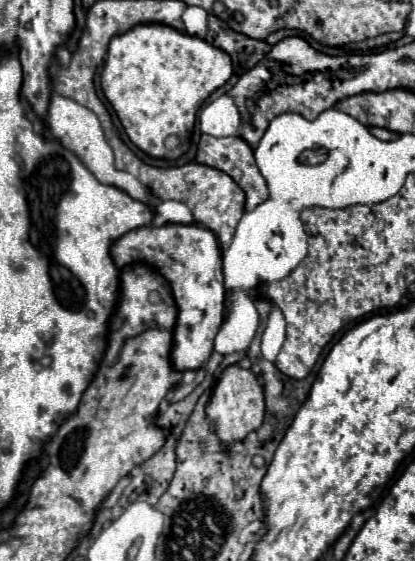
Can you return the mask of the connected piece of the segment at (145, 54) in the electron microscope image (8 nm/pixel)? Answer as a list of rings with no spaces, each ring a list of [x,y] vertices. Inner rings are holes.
[[[138,24],[110,40],[100,84],[130,140],[152,158],[176,160],[190,146],[198,108],[230,76],[232,62],[224,50],[166,24]],[[170,134],[182,140],[176,150],[164,146]]]

